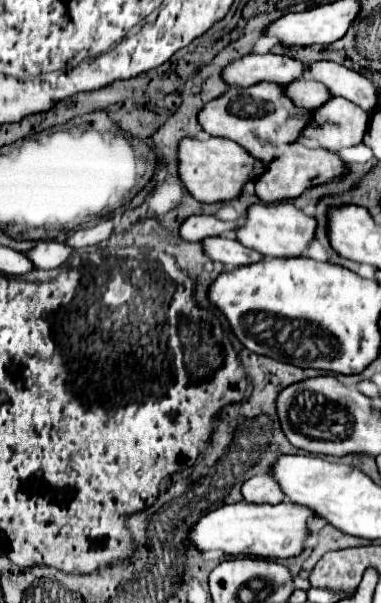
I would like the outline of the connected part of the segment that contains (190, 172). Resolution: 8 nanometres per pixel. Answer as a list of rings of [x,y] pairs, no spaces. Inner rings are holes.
[[[224,137],[208,139],[182,139],[178,143],[178,177],[186,185],[188,193],[200,203],[230,201],[240,195],[246,181],[264,171],[264,165],[254,159],[244,147]]]

